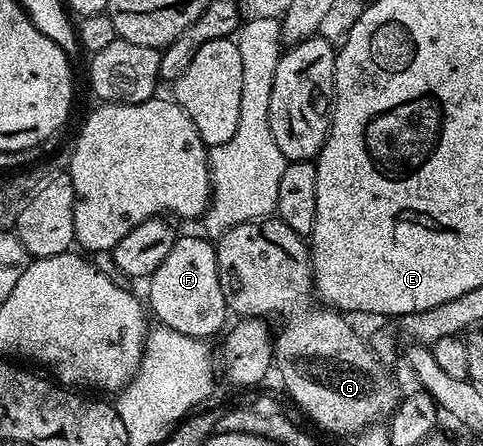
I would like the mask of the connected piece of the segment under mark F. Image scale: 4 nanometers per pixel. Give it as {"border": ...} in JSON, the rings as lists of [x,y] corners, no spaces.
{"border":[[[179,236],[174,242],[172,251],[168,251],[168,255],[164,255],[164,263],[160,263],[160,267],[156,267],[154,274],[148,278],[148,285],[150,285],[151,305],[149,308],[152,313],[152,308],[154,308],[155,315],[159,317],[157,320],[161,324],[181,333],[186,333],[190,337],[201,337],[203,339],[210,339],[213,333],[219,332],[218,334],[221,334],[223,332],[224,326],[227,324],[228,310],[226,296],[220,287],[218,250],[205,236]]]}

